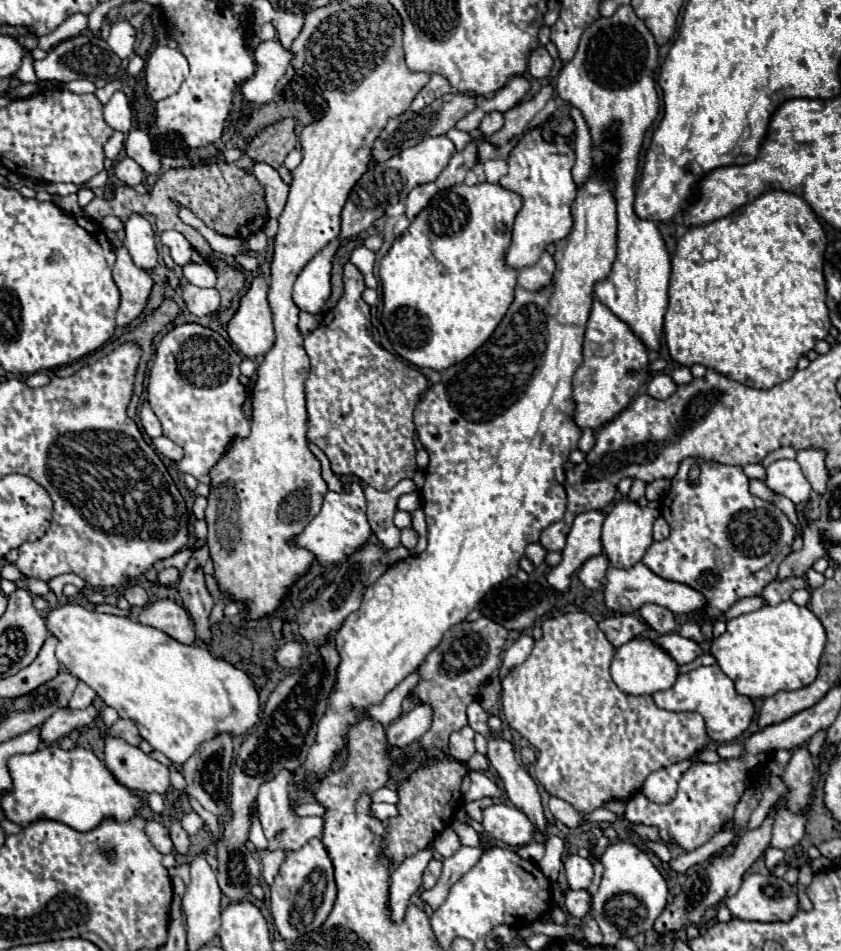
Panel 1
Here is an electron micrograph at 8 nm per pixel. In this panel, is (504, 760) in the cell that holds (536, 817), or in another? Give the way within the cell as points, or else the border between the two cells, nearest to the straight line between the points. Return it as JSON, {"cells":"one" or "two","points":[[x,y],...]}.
{"cells":"one","points":[[514,784]]}

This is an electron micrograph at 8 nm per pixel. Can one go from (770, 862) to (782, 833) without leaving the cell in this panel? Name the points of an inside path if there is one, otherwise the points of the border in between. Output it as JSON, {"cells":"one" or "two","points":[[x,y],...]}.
{"cells":"two","points":[[769,847],[778,848],[779,850],[784,850],[788,852]]}

